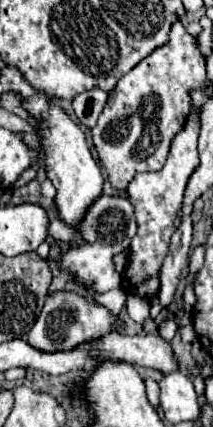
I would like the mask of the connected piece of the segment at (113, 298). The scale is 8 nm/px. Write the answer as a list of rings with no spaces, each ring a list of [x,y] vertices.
[[[122,288],[110,290],[110,292],[102,294],[102,296],[98,296],[98,294],[96,294],[96,292],[92,292],[92,290],[84,290],[84,294],[88,294],[90,298],[100,300],[100,304],[102,304],[104,308],[108,308],[114,316],[120,316],[120,314],[122,314],[122,310],[124,310],[124,306],[126,306],[126,294],[124,294],[124,290],[122,290]]]

